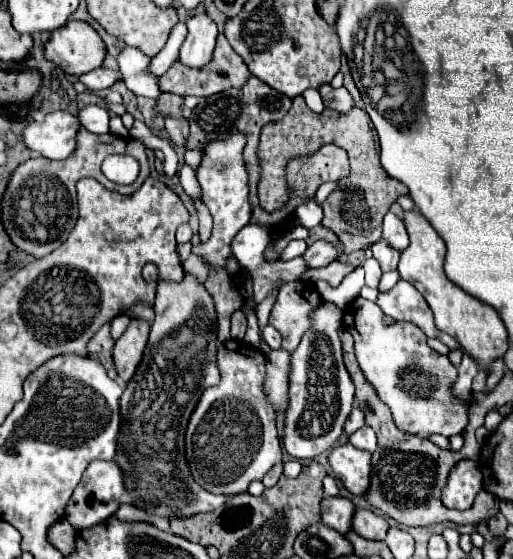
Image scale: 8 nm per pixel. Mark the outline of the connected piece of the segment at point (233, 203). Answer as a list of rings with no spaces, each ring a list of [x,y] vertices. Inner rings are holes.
[[[234,134],[228,140],[210,142],[204,150],[200,170],[196,172],[196,178],[202,186],[204,204],[208,206],[208,210],[214,218],[214,228],[212,228],[210,240],[206,244],[196,246],[194,252],[206,256],[212,266],[226,264],[226,258],[232,256],[232,252],[230,252],[232,238],[240,232],[242,226],[248,224],[250,214],[252,214],[250,204],[248,204],[248,172],[246,172],[244,162],[242,162],[242,148],[244,148],[242,134]]]

